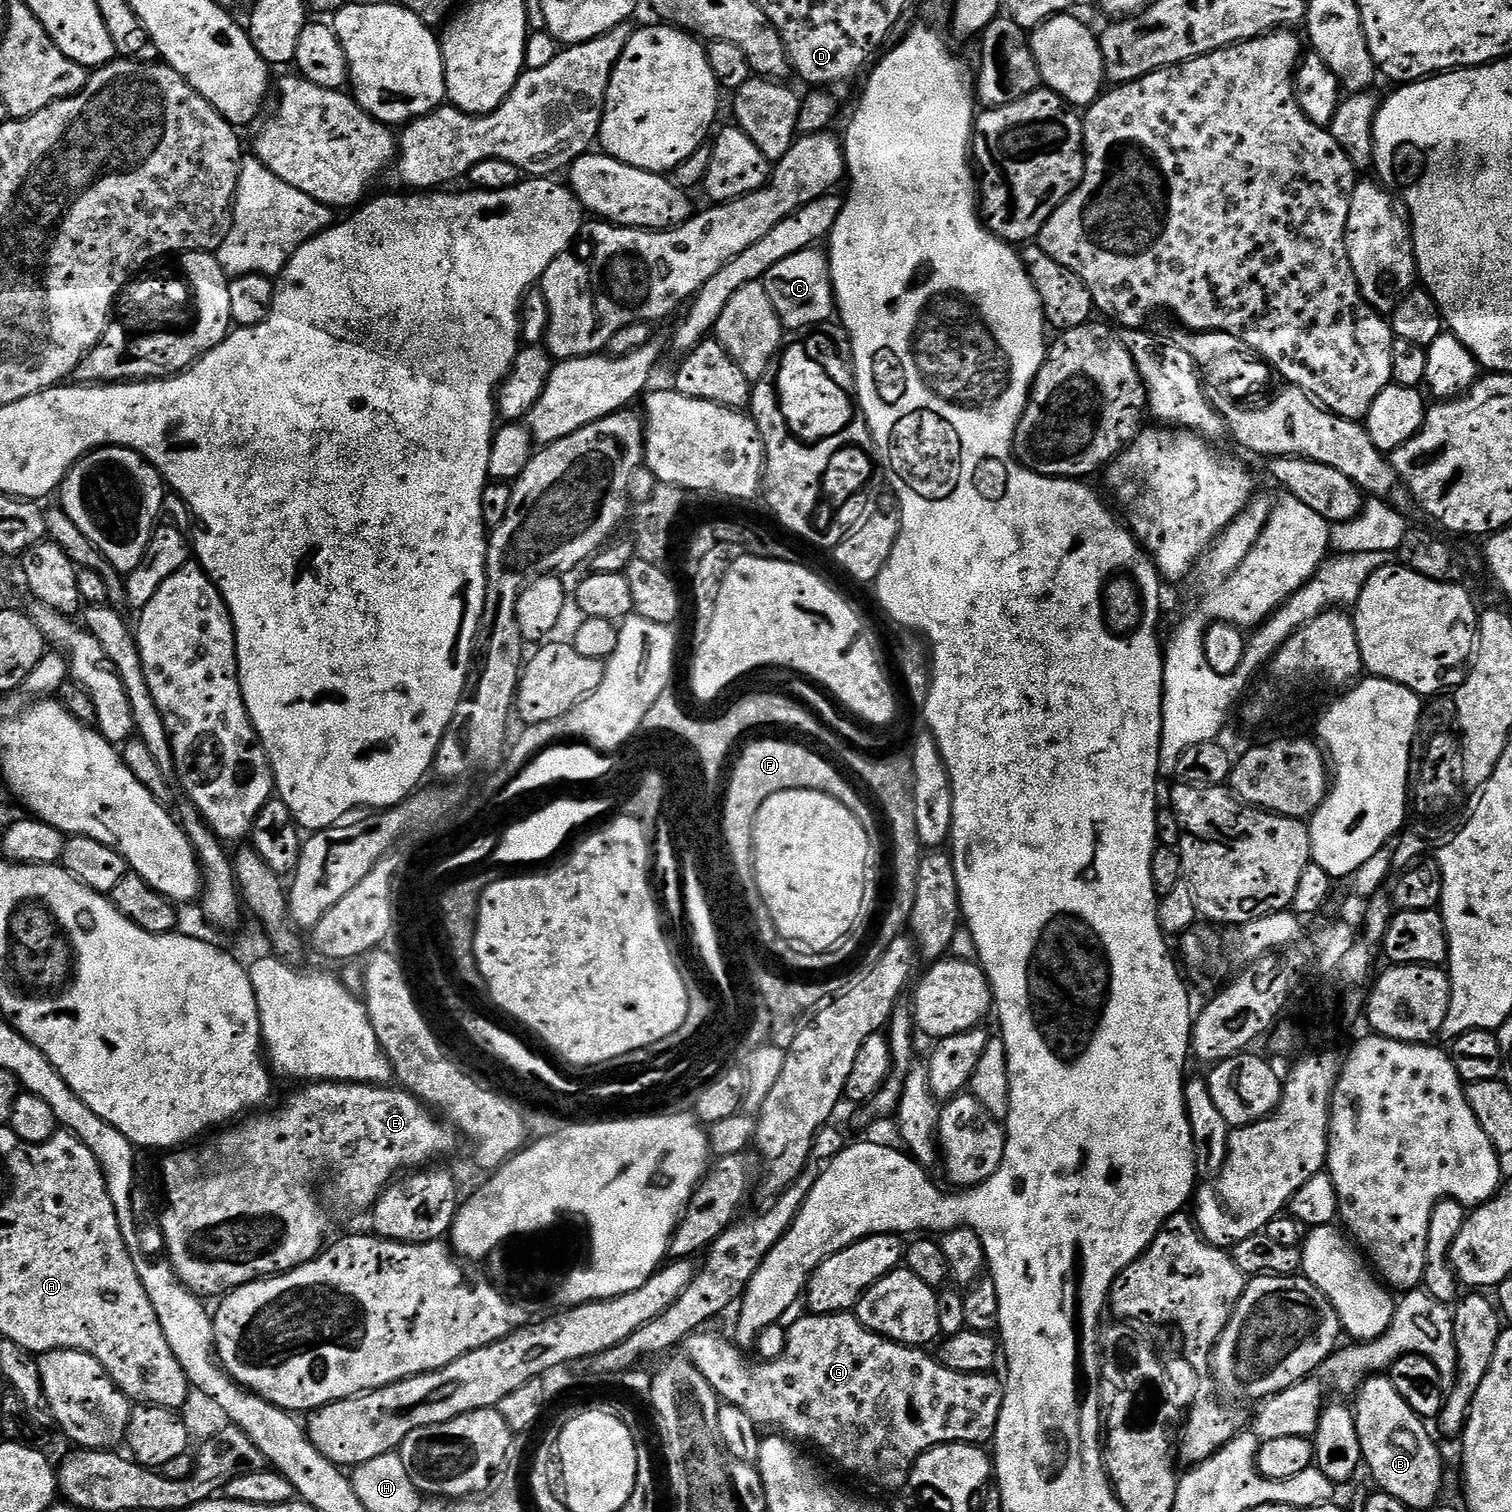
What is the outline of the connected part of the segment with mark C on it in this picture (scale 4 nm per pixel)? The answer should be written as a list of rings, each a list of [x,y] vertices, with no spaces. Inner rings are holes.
[[[813,246],[798,254],[790,254],[790,258],[782,258],[774,270],[765,274],[762,283],[785,329],[823,324],[831,317],[828,316],[831,312],[833,315],[836,293],[832,291],[832,265],[819,247]]]

